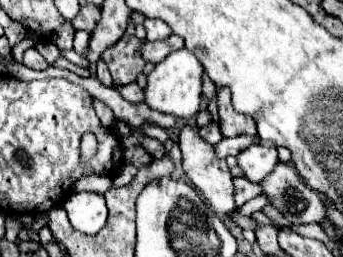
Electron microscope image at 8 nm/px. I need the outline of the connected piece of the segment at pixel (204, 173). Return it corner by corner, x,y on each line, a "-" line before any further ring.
182,127
180,131
180,151
182,151
182,167
188,179
194,183
194,187
202,193
206,203
216,215
232,215
236,211
236,201
234,201
234,185
232,185
232,175
224,159
218,159
214,153
214,147
206,143
204,139
198,137
196,127

